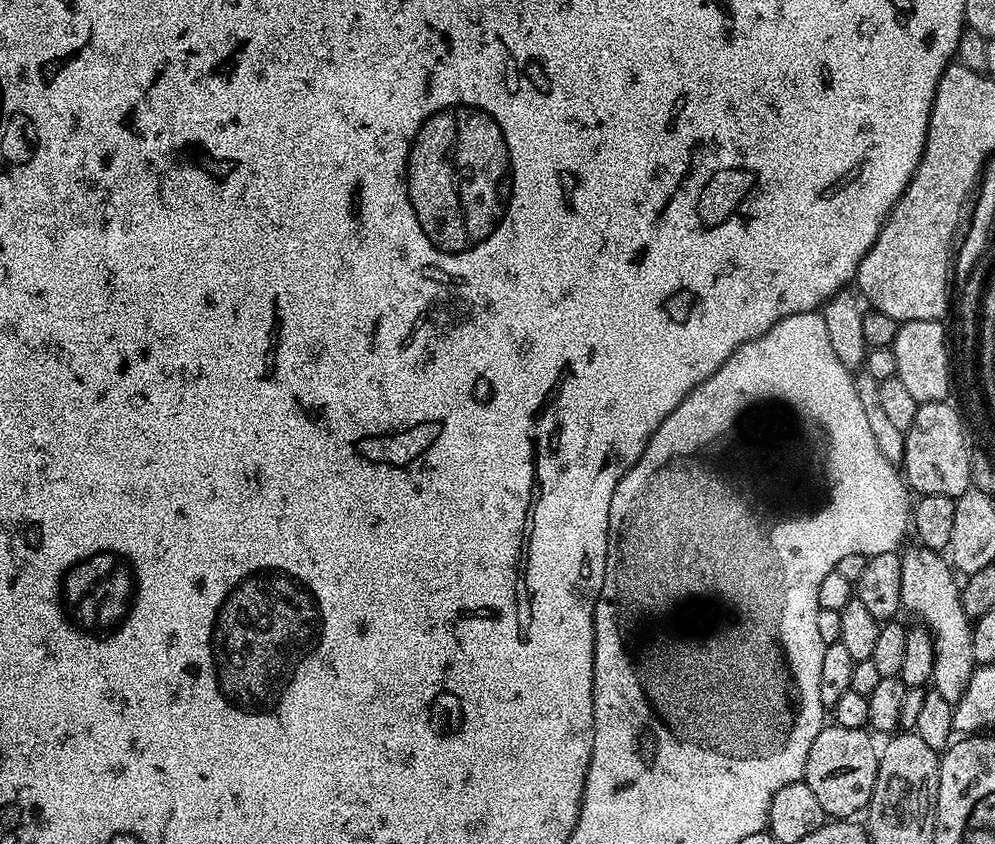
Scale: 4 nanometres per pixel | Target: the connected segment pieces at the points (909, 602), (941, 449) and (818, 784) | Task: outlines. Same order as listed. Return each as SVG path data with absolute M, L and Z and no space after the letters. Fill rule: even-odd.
M919 546L907 548L903 549L900 557L900 566L902 568L900 606L905 613L908 611L910 615L917 616L920 619L917 621L931 632L932 645L934 646L934 670L932 671L930 688L931 691L942 694L942 698L946 698L946 702L950 702L955 706L966 690L972 673L978 667L974 658L974 650L970 647L972 624L966 613L963 612L962 602L960 601L961 585L958 580L956 582L955 578L952 577L952 574L954 575L953 565L941 553Z
M939 400L921 404L904 434L902 475L911 491L920 496L942 494L957 498L971 485L969 441L960 421L960 410L952 402Z
M835 722L829 723L827 726L821 728L818 738L814 738L814 746L810 746L810 754L806 754L806 770L804 771L804 784L810 786L810 790L818 797L819 804L822 805L825 817L828 818L852 818L857 814L855 812L863 813L867 809L871 801L871 792L874 790L875 778L878 776L878 744L875 744L873 733L862 728L847 728L846 726L838 726Z

